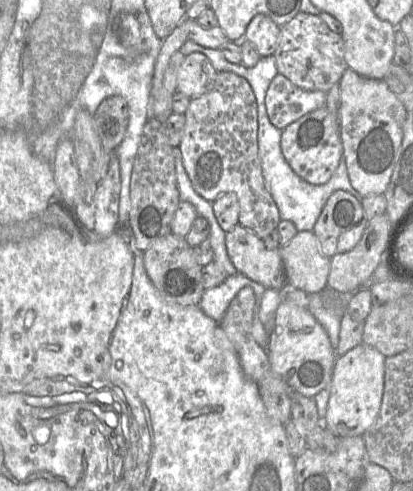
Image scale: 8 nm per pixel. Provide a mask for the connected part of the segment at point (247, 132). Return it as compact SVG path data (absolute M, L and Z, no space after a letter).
M217 71L210 88L201 96L190 98L184 113L185 126L178 149L193 189L213 203L224 193L234 193L239 202L239 224L261 239L269 236L281 220L278 207L268 191L258 155L258 117L255 94L246 79L229 71Z

